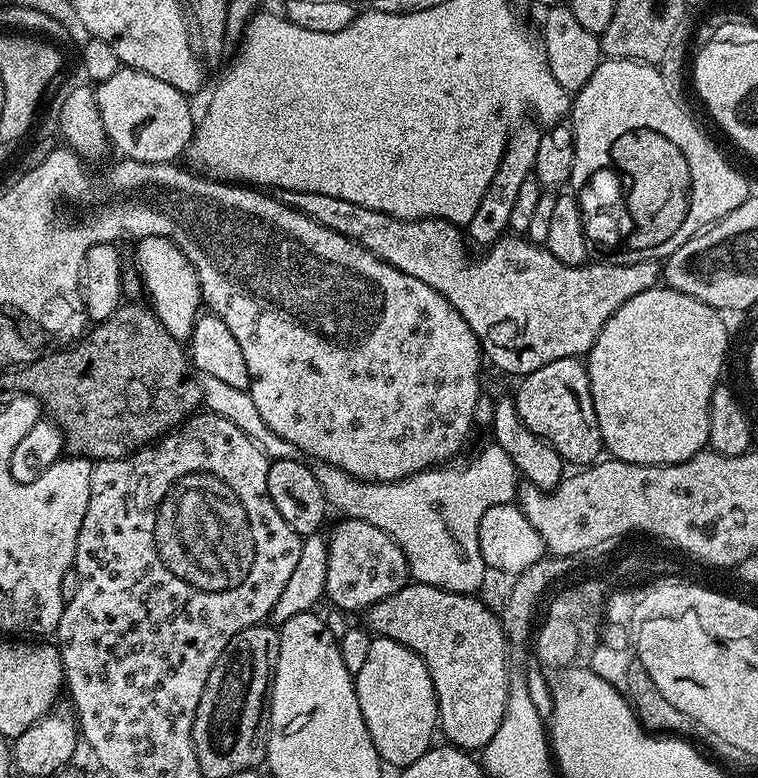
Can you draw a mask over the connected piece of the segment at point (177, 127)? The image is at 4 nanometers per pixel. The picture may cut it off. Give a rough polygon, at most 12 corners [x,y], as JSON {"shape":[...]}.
{"shape":[[122,66],[95,85],[108,143],[170,164],[192,142],[189,97]]}

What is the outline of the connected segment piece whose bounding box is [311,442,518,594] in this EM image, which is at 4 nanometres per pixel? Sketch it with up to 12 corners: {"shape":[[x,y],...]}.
{"shape":[[510,454],[386,484],[319,462],[325,505],[370,522],[415,583],[476,594],[478,524],[517,499]]}

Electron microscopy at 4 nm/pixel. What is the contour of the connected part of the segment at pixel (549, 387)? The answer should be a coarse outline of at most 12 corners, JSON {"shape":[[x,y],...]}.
{"shape":[[583,359],[546,362],[514,393],[518,418],[565,462],[601,455]]}

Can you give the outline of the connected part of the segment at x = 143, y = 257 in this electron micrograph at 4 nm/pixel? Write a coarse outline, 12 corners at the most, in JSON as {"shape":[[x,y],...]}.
{"shape":[[146,236],[136,264],[150,307],[175,340],[202,312],[196,267],[165,236]]}

